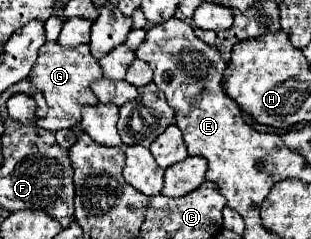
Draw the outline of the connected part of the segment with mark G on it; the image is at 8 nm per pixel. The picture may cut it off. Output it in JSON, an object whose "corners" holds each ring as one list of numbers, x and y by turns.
{"corners":[[45,42,43,48,39,48,39,58,35,68,31,68,31,76,27,76,31,80,31,84,43,92,49,112,45,118,41,118,37,122,39,128,45,130,65,130,65,128,73,128,75,124,81,122,81,108,85,104,95,106,99,100,93,96,89,84,93,80,99,80,103,76,101,68,99,68,99,60,95,60,89,52,87,44,79,44,75,48,63,48,59,42]]}

